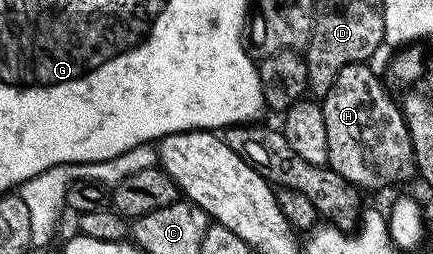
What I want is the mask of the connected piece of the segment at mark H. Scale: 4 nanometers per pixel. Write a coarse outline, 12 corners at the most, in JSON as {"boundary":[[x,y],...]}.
{"boundary":[[371,64],[324,98],[328,165],[361,191],[417,176]]}

